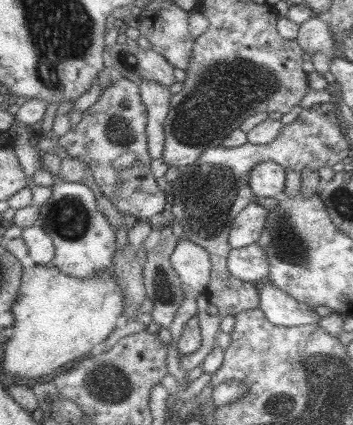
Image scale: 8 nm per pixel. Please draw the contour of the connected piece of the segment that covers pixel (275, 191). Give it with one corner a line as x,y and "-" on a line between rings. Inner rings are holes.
265,161
255,165
249,174
249,187
256,197
277,198
285,189
286,169
278,163

